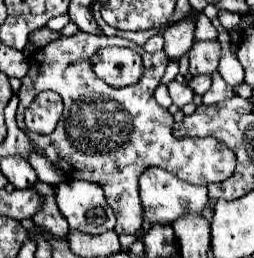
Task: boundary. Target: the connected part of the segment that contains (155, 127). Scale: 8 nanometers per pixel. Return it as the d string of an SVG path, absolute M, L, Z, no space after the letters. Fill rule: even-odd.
M79 32L71 38L61 36L57 42L51 42L37 50L29 60L29 72L21 80L19 108L25 110L35 96L35 90L53 88L65 104L65 112L51 134L33 134L25 132L33 148L47 158L57 170L65 174L67 180L85 180L103 188L105 200L117 216L117 234L135 234L143 224L143 204L137 192L137 180L141 172L151 166L169 170L177 178L189 184L213 184L227 180L235 170L235 154L217 138L175 138L173 136L173 114L159 106L153 92L161 84L161 76L167 68L165 52L149 54L143 46L123 38L107 38ZM101 46L123 46L133 48L141 54L145 64L145 74L139 84L129 88L113 88L105 84L93 72L89 64L93 52Z

